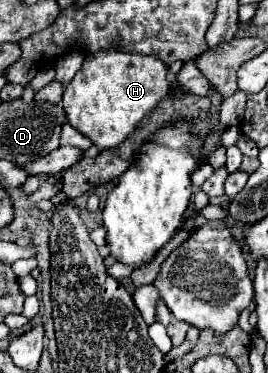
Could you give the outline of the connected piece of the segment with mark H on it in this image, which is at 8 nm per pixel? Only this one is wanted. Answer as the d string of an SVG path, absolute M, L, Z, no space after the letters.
M101 52L85 58L81 70L65 86L61 104L67 114L67 122L81 134L87 134L93 146L103 152L117 148L125 138L129 138L143 118L147 118L157 104L167 98L169 90L167 68L153 54Z

